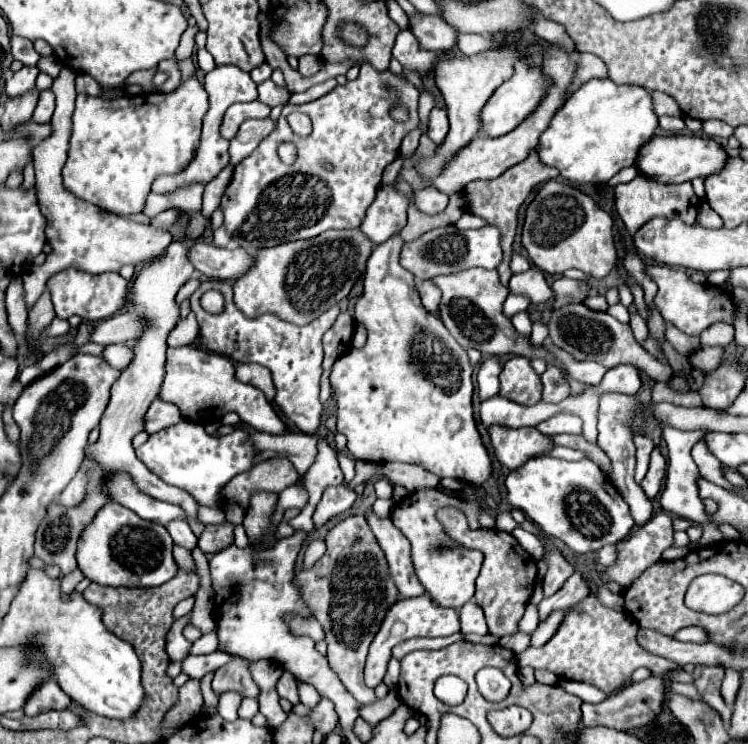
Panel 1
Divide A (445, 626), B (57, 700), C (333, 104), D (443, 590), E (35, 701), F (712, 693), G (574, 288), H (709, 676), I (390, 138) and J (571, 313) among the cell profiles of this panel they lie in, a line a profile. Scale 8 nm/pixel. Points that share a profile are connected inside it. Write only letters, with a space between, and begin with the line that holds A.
A
B E
C I
D
F H
G
J

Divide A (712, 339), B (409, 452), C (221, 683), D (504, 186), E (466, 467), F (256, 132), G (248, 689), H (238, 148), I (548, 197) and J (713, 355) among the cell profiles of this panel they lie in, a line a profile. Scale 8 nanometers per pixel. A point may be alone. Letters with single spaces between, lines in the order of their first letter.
A
B E
C G
D
F H
I
J

